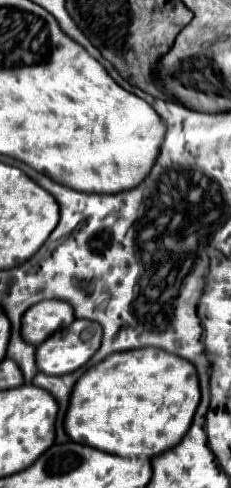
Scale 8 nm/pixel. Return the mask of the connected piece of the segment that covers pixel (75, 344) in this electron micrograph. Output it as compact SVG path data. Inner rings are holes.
M75 320L69 328L63 328L55 332L51 338L47 338L43 344L37 346L37 366L41 372L51 374L51 376L61 376L75 372L81 368L101 346L103 338L103 328L93 322L93 320Z

